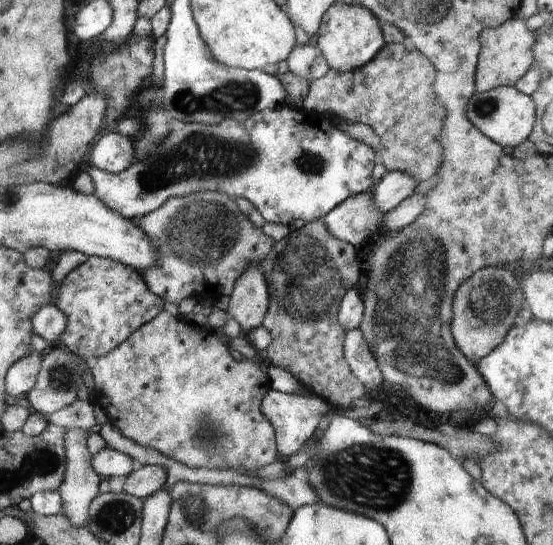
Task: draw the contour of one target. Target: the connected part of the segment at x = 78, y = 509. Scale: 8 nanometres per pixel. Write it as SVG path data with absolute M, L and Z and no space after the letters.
M70 427L65 432L65 476L58 491L63 500L62 514L75 527L82 527L87 523L90 503L98 496L98 487L102 481L101 476L93 469L91 463L93 454L87 447L90 432L98 432L98 428Z

